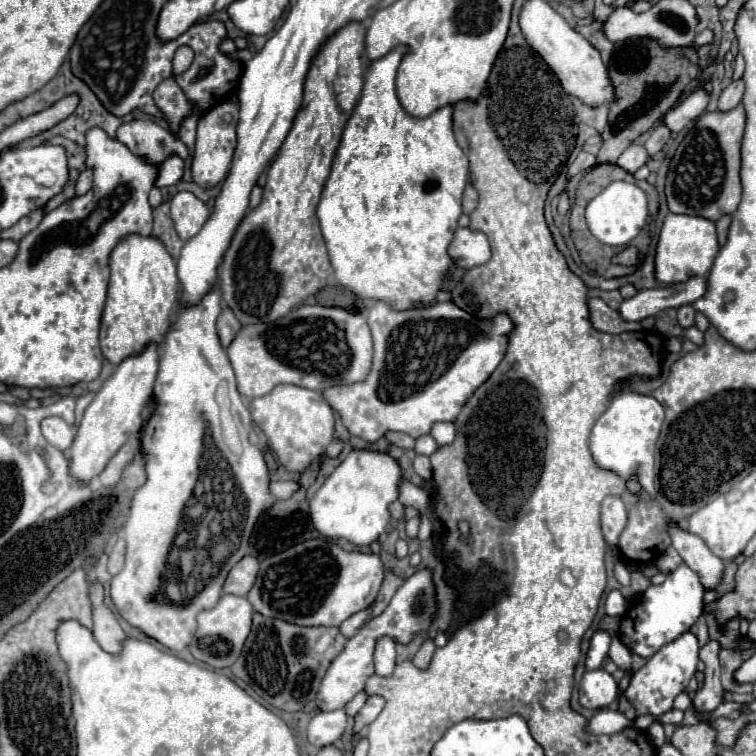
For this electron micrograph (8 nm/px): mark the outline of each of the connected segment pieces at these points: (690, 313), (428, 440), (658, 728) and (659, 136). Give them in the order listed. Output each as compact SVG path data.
M692 305L678 307L678 323L682 327L692 327L694 325L694 307Z
M430 435L420 437L420 439L416 441L416 447L414 447L414 451L416 451L418 455L430 455L430 453L434 453L436 449L438 449L438 445L436 445L436 441L434 441Z
M654 723L654 725L650 725L650 729L648 729L648 735L650 735L650 741L652 741L652 745L656 745L656 749L660 749L664 743L666 743L666 735L664 735L664 727L662 727L662 723Z
M658 125L652 133L650 133L650 137L646 139L646 143L644 143L644 147L646 147L646 151L650 153L650 155L656 155L662 147L664 147L664 143L670 139L670 129L666 127L666 125Z

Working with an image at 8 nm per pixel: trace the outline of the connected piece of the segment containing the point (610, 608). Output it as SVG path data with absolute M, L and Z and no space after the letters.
M612 591L608 595L608 599L605 601L605 611L608 616L624 615L627 609L628 602L620 595L620 591Z

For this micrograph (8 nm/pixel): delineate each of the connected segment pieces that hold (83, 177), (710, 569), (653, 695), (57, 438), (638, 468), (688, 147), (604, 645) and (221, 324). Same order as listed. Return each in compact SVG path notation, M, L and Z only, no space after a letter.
M84 169L78 177L78 183L76 183L76 197L88 193L92 187L92 171L90 169Z
M678 525L670 527L672 547L678 551L682 561L698 573L700 583L706 591L714 591L724 577L724 563L704 545L704 541L688 531L682 531Z
M690 631L682 633L672 643L664 645L658 653L654 653L648 659L648 663L642 669L632 673L632 681L630 681L628 689L622 693L622 697L620 697L618 711L622 711L628 719L636 719L638 715L660 717L666 711L670 711L672 703L674 703L674 697L686 689L688 681L696 673L698 649L700 649L698 647L698 639Z
M48 417L42 421L42 435L48 439L50 445L66 453L74 441L74 427L70 427L66 421L60 417Z
M618 393L608 409L600 415L590 433L590 453L596 467L606 469L628 481L628 477L636 475L642 489L654 495L654 445L660 435L660 427L664 423L664 407L650 395L640 393Z
M738 105L728 113L704 113L686 133L676 149L666 177L666 199L672 213L700 215L718 221L726 213L734 213L740 197L740 145L744 135L744 107Z
M596 631L594 637L590 639L590 649L586 655L586 669L598 669L604 661L604 657L608 655L608 647L610 647L610 635L606 631Z
M222 305L222 313L216 321L216 329L218 329L218 337L220 337L222 347L228 347L232 343L234 335L240 331L240 321L236 321L236 315L226 305Z

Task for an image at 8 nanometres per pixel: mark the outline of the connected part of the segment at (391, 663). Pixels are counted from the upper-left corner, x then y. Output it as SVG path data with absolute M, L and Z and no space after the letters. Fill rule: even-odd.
M380 637L376 643L374 651L374 665L376 665L376 675L380 677L390 677L394 667L396 667L396 647L390 637Z

